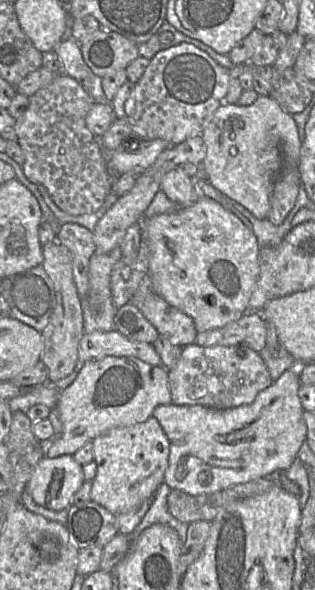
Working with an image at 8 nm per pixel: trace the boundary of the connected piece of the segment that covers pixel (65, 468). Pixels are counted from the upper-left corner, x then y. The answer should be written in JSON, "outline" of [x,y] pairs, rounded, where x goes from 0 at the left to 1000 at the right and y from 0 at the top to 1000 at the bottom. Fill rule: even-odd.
{"outline":[[[203,769],[175,776],[140,771],[108,792],[83,829],[121,856],[156,864],[194,866],[225,858],[235,836],[267,815],[260,788],[244,785],[229,771]]]}

